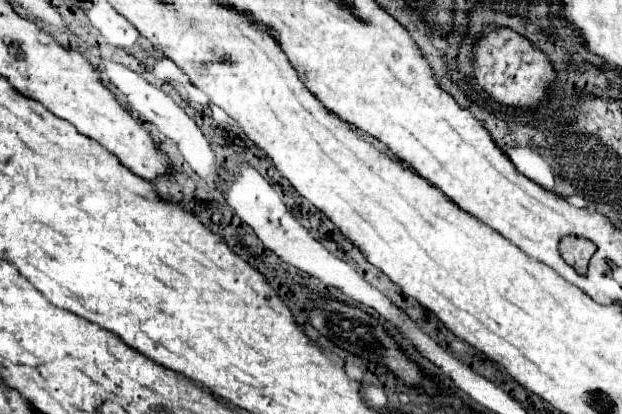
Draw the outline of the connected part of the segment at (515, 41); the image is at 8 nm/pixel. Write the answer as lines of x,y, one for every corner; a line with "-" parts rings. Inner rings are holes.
487,28
487,34
477,40
473,52
477,54
473,60
475,78
493,100
509,106
537,106
547,100
547,88
551,86
551,80
555,80
555,70
545,54
523,36
509,28

